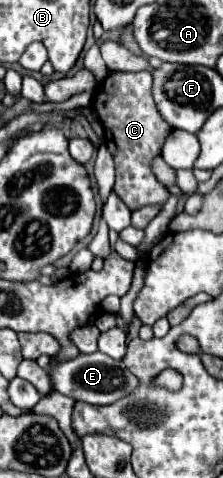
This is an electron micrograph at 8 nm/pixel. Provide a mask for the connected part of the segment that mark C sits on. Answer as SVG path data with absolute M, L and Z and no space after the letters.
M109 72L101 84L101 92L93 98L93 110L99 110L99 120L105 128L107 148L113 154L117 180L113 192L125 202L129 210L139 210L147 204L167 202L169 192L151 172L151 160L163 146L163 138L171 132L167 122L159 118L157 106L151 98L151 72Z

